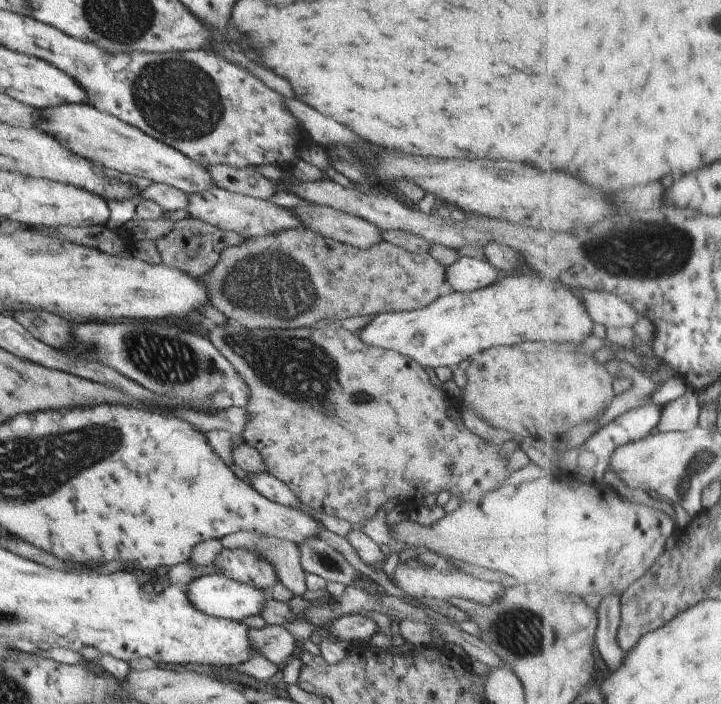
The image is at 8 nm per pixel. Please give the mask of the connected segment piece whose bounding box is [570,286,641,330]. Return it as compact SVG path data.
M570 287L575 294L583 292L585 304L594 322L603 325L606 330L635 326L641 317L641 314L632 305L615 293Z

